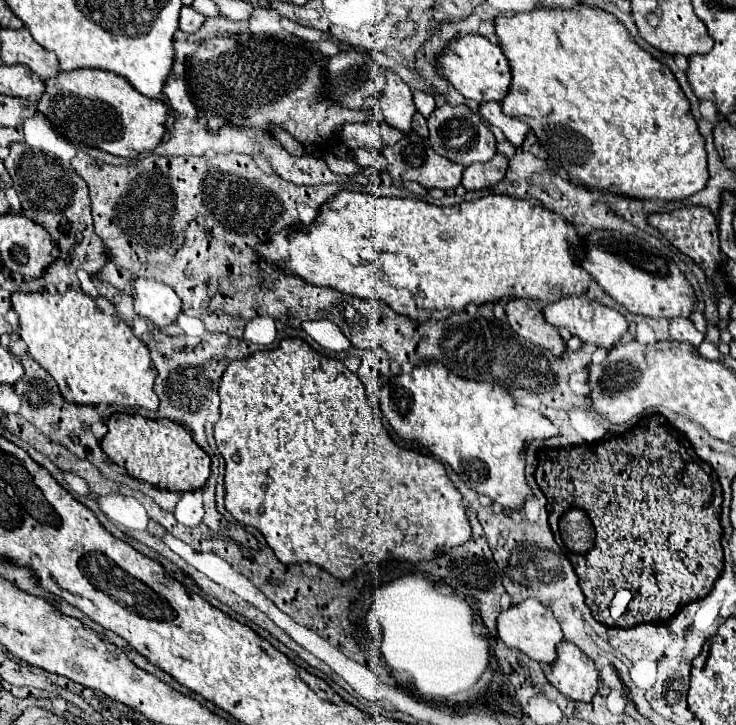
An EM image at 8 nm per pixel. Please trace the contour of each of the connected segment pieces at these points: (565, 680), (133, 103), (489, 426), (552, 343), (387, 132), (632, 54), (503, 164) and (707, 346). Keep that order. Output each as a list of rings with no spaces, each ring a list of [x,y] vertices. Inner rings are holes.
[[[572,642],[558,644],[558,660],[546,678],[566,698],[576,702],[590,702],[600,686],[596,664]]]
[[[90,68],[60,72],[56,78],[46,80],[38,110],[52,122],[62,138],[78,148],[100,148],[124,158],[152,152],[160,144],[170,118],[168,106],[162,100],[142,96],[124,76]]]
[[[422,360],[422,364],[414,366],[410,372],[396,374],[380,390],[380,408],[400,438],[414,440],[428,448],[436,460],[450,464],[468,488],[476,490],[478,494],[488,494],[504,510],[520,510],[526,498],[532,496],[532,490],[524,480],[526,446],[540,436],[550,438],[558,432],[546,416],[520,406],[506,392],[506,388],[500,388],[500,384],[462,380],[460,376],[454,376],[454,372],[450,372],[444,364],[438,364],[438,360]]]
[[[512,298],[504,306],[504,310],[512,330],[518,332],[518,336],[522,336],[524,340],[546,350],[552,350],[554,356],[560,356],[566,350],[566,344],[558,334],[558,328],[548,324],[542,316],[542,304],[538,300]]]
[[[386,122],[378,124],[376,128],[378,128],[378,132],[380,132],[380,136],[382,136],[382,140],[384,140],[386,146],[392,146],[392,144],[396,144],[398,140],[402,140],[402,136],[406,136],[402,130],[392,128],[392,126],[388,126]]]
[[[584,4],[570,10],[534,8],[528,14],[496,18],[496,34],[500,46],[478,34],[456,38],[438,60],[440,74],[466,100],[478,104],[488,100],[502,102],[504,114],[530,124],[550,158],[566,160],[562,168],[572,178],[592,190],[622,192],[638,200],[666,202],[684,200],[706,186],[706,150],[696,120],[690,114],[690,102],[670,68],[642,50],[612,14]]]
[[[500,152],[484,164],[472,164],[462,174],[462,186],[466,190],[482,190],[484,186],[492,186],[504,178],[508,170],[508,158]]]
[[[702,342],[698,346],[698,352],[702,358],[706,360],[720,360],[720,352],[718,352],[718,346],[716,344],[710,344],[710,342]]]

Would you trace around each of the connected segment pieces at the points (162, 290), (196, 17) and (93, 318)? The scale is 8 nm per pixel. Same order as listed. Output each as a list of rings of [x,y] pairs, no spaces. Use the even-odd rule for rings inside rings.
[[[136,278],[134,282],[134,310],[136,314],[148,318],[158,328],[164,328],[176,320],[176,316],[182,312],[182,300],[178,294],[150,278]]]
[[[182,6],[182,18],[180,18],[180,30],[186,32],[196,32],[202,24],[204,24],[204,16],[200,12],[196,12],[192,6]]]
[[[68,288],[66,294],[14,292],[12,308],[20,318],[20,338],[28,344],[28,354],[50,372],[62,396],[74,404],[120,404],[158,408],[154,394],[156,368],[148,346],[134,336],[132,328],[106,298],[90,298],[82,290]]]

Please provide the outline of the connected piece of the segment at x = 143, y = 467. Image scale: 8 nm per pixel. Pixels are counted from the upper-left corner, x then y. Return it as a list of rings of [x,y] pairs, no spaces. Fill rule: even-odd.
[[[112,414],[106,424],[108,434],[102,440],[102,450],[112,462],[124,466],[130,476],[170,492],[198,490],[206,484],[210,476],[210,456],[180,424],[166,418],[150,420],[140,414]]]

